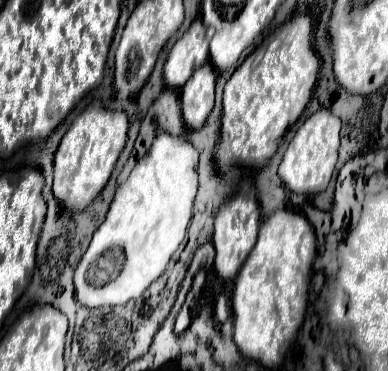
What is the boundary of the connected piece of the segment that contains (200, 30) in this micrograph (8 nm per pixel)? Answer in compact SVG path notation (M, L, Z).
M196 18L182 38L172 46L164 64L164 82L182 88L190 74L208 62L208 28Z

